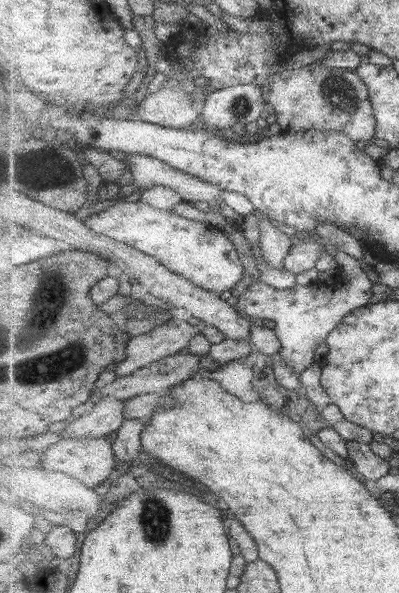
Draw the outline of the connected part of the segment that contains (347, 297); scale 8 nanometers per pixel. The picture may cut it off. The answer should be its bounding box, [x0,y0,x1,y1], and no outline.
[235,251,373,375]

